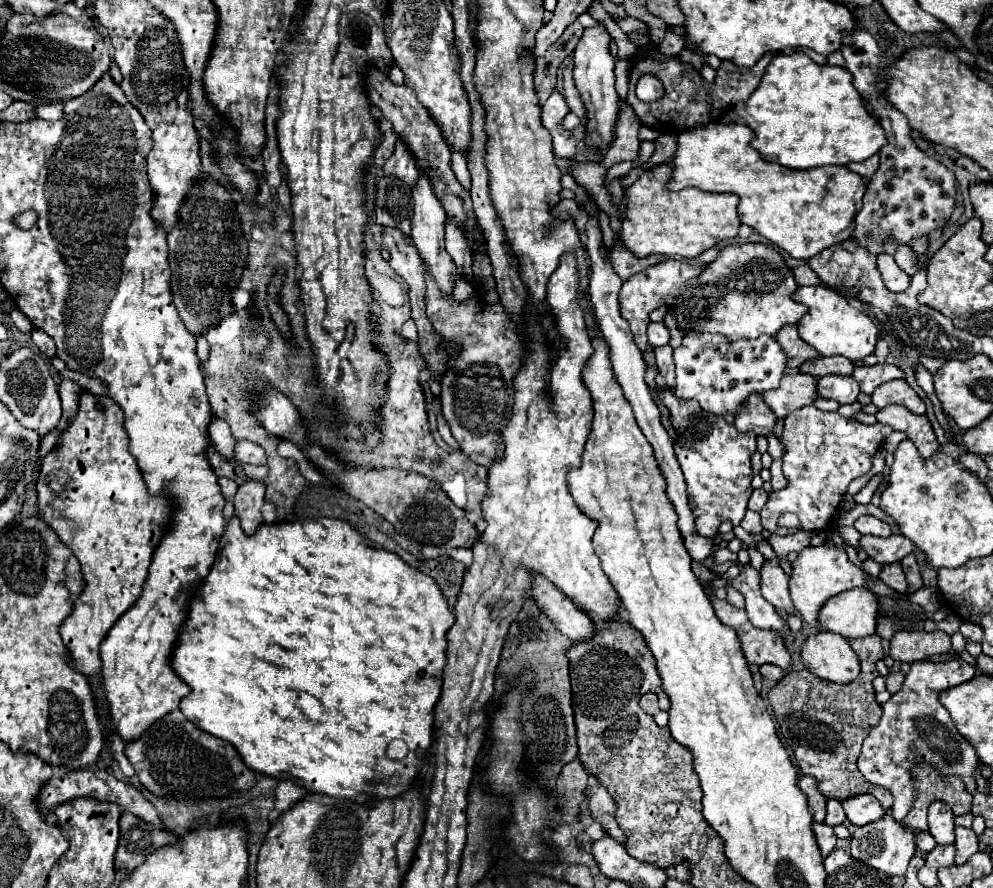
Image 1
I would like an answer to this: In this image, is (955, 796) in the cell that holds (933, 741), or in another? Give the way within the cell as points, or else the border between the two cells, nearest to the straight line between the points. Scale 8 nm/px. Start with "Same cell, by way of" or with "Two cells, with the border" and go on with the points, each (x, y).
Two cells, with the border (913, 765), (925, 761), (940, 772), (943, 772), (943, 775), (956, 775), (965, 782), (967, 791), (972, 793)

